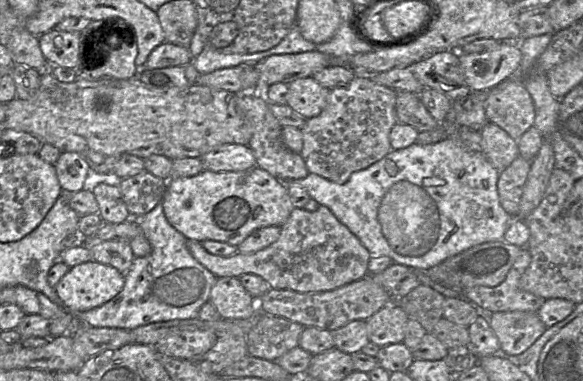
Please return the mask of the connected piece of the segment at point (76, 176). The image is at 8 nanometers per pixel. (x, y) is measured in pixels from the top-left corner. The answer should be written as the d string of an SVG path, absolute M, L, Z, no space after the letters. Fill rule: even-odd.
M62 152L54 164L61 189L78 192L90 185L90 168L75 152Z

